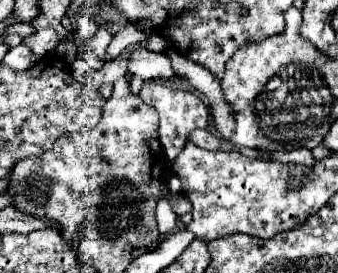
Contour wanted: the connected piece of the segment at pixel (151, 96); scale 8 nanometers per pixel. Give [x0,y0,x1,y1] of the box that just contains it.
[140,81,210,161]

